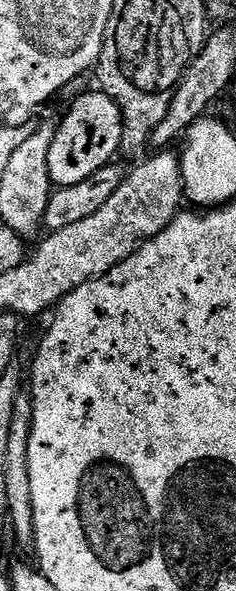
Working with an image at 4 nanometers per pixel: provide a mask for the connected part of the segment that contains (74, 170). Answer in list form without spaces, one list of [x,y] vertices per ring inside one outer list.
[[[94,92],[81,94],[64,115],[63,122],[58,122],[53,147],[49,147],[49,175],[56,186],[89,179],[93,171],[101,171],[101,167],[112,164],[116,160],[115,152],[120,152],[123,143],[121,111],[108,93]]]

